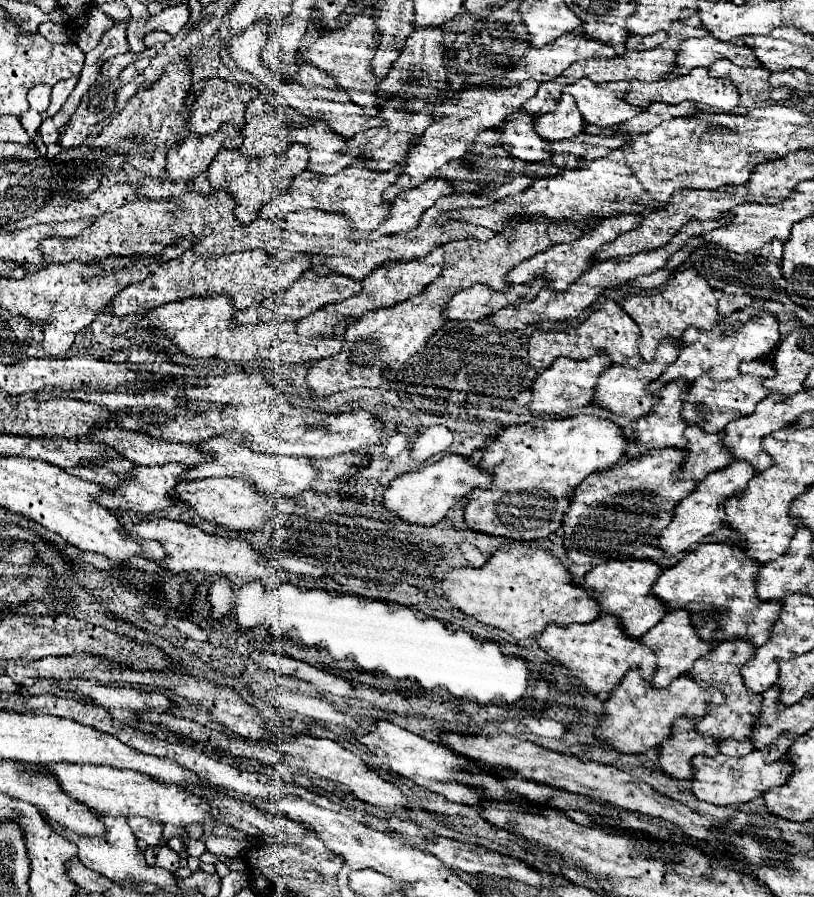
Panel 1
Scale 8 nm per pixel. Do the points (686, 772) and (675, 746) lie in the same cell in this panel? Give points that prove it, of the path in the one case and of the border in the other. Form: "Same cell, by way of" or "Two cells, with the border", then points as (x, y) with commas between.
Same cell, by way of (678, 758)

